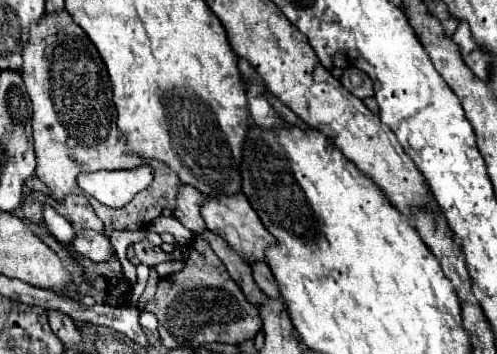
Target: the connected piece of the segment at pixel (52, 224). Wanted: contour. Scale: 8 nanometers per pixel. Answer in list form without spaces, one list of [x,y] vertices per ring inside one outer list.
[[[49,206],[43,208],[43,218],[45,218],[45,224],[47,224],[49,232],[51,232],[59,242],[67,242],[69,248],[71,248],[71,252],[73,252],[73,256],[79,260],[81,256],[79,256],[79,254],[73,250],[73,246],[71,246],[71,242],[73,242],[73,238],[75,238],[73,226],[71,226],[63,216],[59,216],[53,208],[49,208]]]

